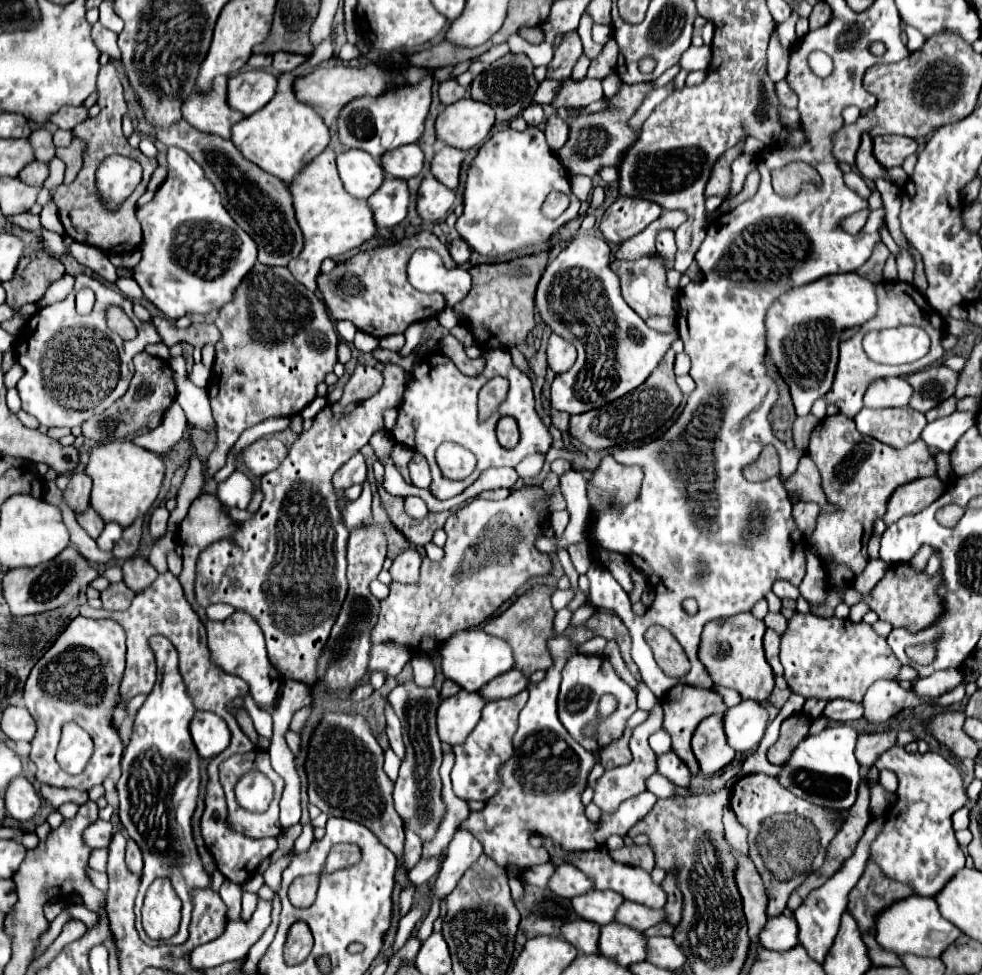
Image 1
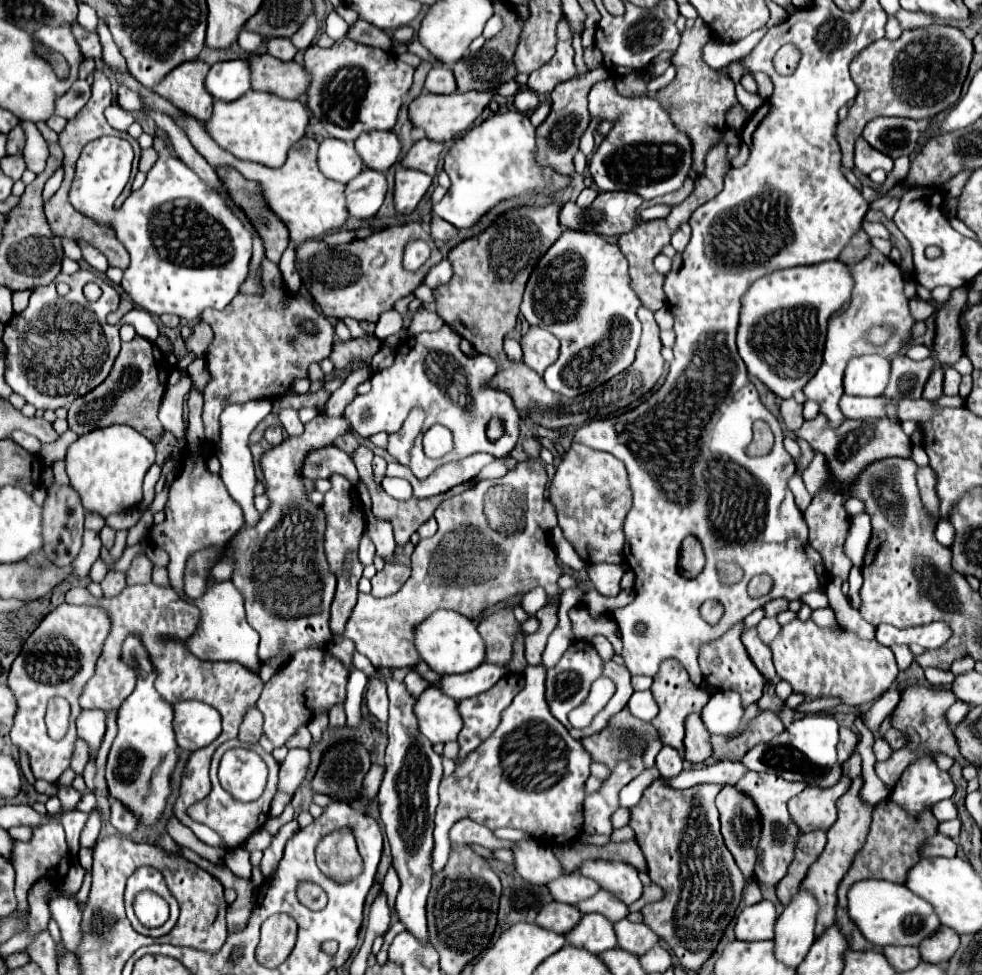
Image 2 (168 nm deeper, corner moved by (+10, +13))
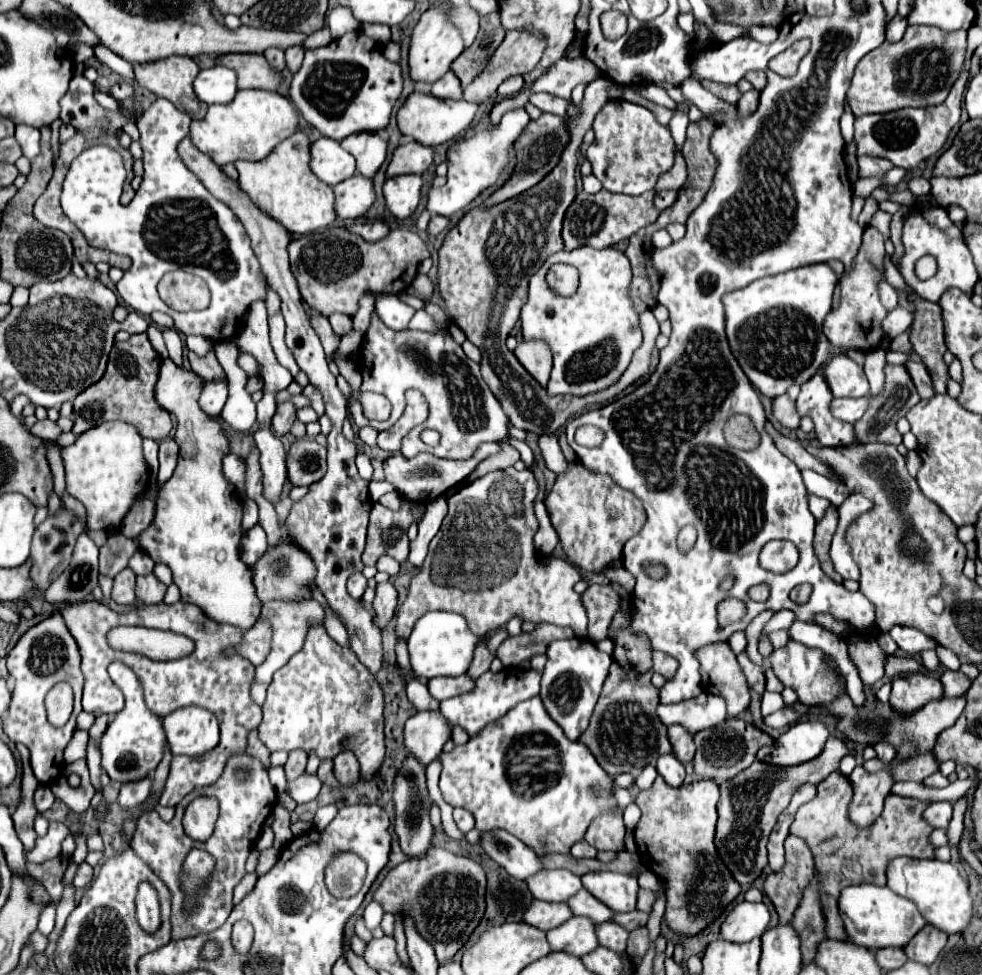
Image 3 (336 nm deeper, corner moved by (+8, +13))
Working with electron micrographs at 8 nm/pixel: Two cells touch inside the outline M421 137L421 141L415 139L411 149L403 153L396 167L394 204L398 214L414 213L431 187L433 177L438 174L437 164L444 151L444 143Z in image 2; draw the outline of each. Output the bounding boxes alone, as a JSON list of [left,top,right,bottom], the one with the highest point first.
[[400,136,444,177],[394,164,433,214]]

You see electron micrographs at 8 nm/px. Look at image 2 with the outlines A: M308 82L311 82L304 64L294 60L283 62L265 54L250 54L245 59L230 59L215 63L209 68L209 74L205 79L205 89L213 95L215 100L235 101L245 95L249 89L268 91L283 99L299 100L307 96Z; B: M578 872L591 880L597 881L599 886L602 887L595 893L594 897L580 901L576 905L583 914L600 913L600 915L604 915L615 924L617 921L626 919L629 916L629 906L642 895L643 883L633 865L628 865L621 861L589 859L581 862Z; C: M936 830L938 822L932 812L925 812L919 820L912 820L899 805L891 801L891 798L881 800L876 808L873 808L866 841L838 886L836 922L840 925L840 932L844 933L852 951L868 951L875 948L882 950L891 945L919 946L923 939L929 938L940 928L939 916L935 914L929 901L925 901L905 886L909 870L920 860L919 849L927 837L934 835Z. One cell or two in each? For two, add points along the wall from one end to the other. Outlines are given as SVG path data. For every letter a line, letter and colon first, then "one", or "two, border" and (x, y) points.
A: two, border (248, 58), (250, 73), (251, 88)
B: two, border (602, 888), (612, 892), (628, 906)
C: two, border (904, 884), (866, 878), (858, 880), (847, 892), (847, 915), (867, 940), (882, 947)

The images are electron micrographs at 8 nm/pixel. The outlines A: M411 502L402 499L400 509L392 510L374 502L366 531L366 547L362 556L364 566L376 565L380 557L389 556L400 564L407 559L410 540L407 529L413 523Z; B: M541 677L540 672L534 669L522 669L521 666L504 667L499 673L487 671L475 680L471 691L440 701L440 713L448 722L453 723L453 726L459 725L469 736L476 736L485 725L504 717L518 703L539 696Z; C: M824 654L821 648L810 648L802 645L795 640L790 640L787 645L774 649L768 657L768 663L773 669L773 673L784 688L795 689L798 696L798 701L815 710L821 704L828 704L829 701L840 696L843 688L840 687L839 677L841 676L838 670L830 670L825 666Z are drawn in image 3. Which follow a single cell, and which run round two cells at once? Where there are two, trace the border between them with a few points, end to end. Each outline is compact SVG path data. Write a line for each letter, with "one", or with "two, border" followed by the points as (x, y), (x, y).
A: one
B: one
C: one

